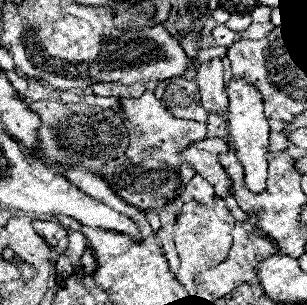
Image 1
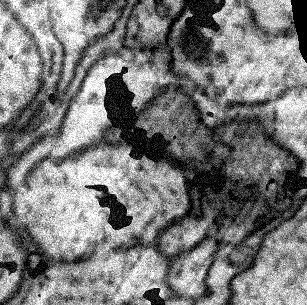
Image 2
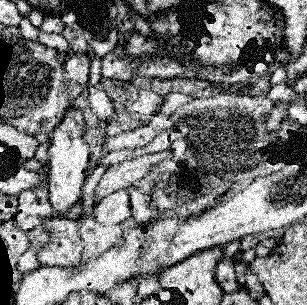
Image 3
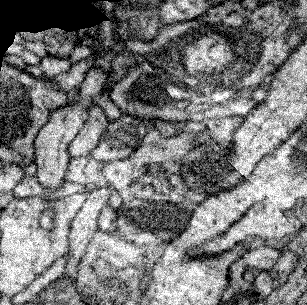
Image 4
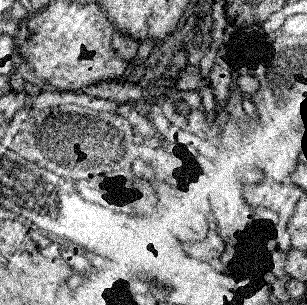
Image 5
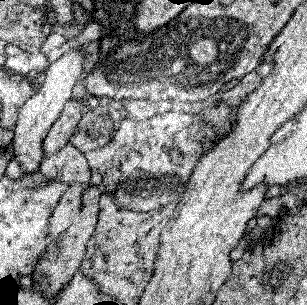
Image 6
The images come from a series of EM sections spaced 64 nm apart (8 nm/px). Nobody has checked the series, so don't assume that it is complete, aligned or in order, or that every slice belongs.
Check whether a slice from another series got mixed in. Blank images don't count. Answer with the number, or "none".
2

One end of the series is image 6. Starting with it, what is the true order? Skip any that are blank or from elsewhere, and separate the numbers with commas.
6, 4, 1, 3, 5

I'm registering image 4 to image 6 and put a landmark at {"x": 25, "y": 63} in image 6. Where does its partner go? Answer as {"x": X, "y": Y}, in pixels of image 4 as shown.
{"x": 56, "y": 67}

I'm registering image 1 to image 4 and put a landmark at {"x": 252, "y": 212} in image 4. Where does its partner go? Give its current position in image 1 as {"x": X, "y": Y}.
{"x": 52, "y": 180}

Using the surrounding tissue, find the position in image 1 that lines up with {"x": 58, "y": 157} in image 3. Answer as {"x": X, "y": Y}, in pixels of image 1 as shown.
{"x": 258, "y": 144}

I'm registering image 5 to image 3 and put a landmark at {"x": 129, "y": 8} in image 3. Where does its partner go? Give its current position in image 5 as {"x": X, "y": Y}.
{"x": 168, "y": 18}

